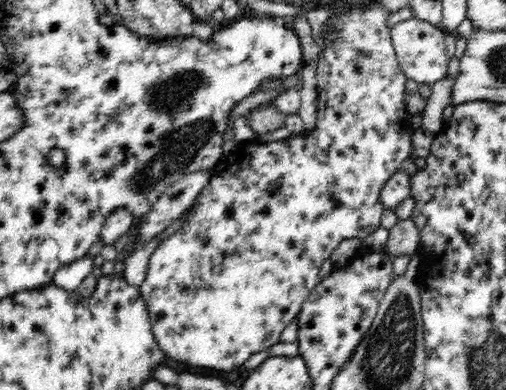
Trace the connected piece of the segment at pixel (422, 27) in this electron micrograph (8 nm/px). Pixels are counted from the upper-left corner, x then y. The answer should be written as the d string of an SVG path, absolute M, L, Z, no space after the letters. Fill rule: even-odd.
M415 17L403 20L390 29L399 67L407 79L418 84L432 86L447 75L449 63L447 46L445 46L445 38L441 29Z

